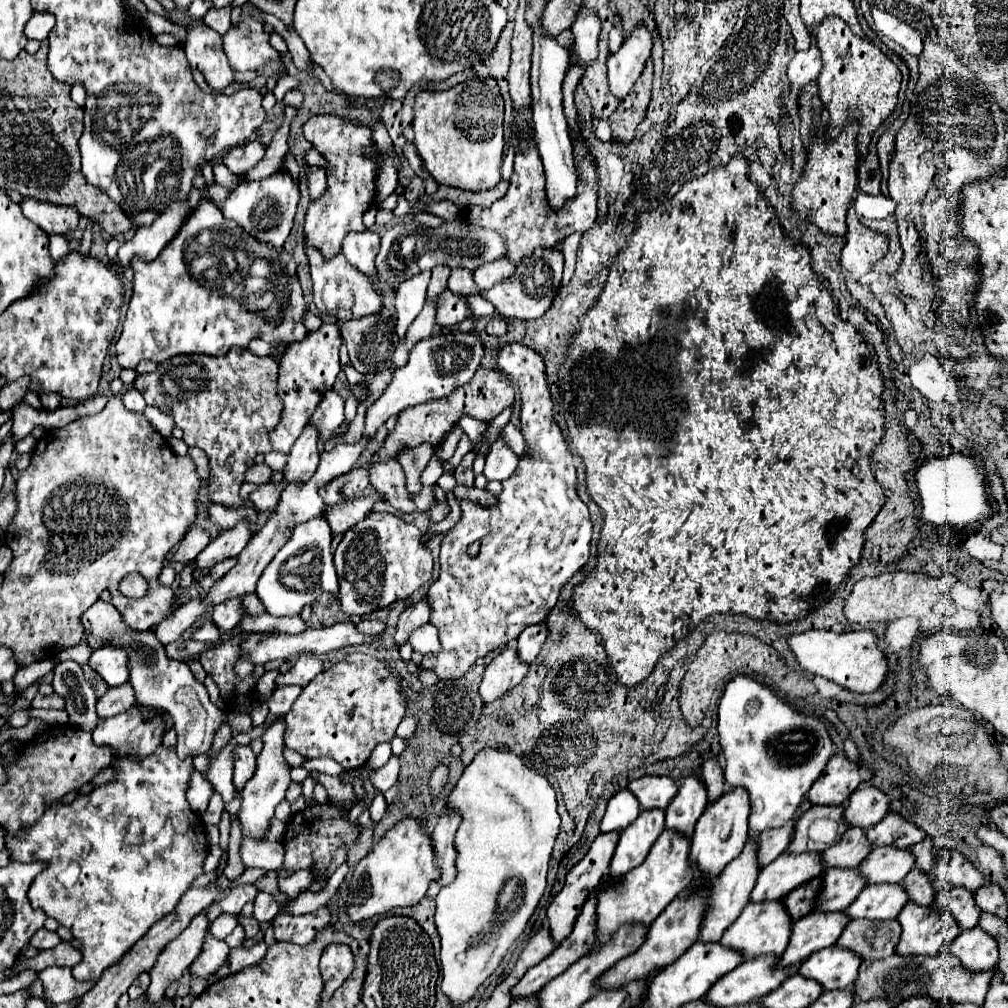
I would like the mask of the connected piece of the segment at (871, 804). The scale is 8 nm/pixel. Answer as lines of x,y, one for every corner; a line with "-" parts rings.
868,786
858,788
850,796
844,818
850,826
870,828
878,824
888,814
888,810
890,810
890,798
886,796
886,792
882,792
876,786

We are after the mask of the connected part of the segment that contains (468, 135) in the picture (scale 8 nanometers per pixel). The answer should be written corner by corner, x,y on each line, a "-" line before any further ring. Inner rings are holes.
470,78
446,92
420,92
414,104
414,146
424,168
440,186
490,190
502,180
504,100
494,78

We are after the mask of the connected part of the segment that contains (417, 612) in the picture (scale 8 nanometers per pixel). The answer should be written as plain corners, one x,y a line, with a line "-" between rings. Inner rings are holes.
424,596
420,602
408,606
402,614
400,614
400,620
398,620
398,626
396,626
396,644
402,646
406,644
406,634
410,634
410,630
414,630
414,626
422,626
430,620
430,604
428,604
428,598

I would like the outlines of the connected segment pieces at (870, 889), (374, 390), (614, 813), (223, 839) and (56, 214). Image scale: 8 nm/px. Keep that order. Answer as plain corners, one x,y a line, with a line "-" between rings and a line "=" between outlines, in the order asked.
870,884
846,908
846,914
850,918
890,920
900,914
908,900
910,898
902,884
876,884
876,886
=
390,370
380,372
380,374
374,374
370,378
370,400
372,400
372,404
382,396
382,392
390,384
390,380
392,380
392,372
=
624,788
618,790
606,806
606,814
604,820
600,824
602,832
610,832
610,830
624,830
628,824
632,824
636,820
636,816
640,814
640,804
634,798
634,794
=
228,812
222,814
222,822
220,822
220,848
226,850
228,848
228,832
230,832
230,818
228,818
=
24,198
20,202
22,214
38,224
46,234
68,234
78,226
80,216
70,206
54,206
48,202
38,202
34,198

